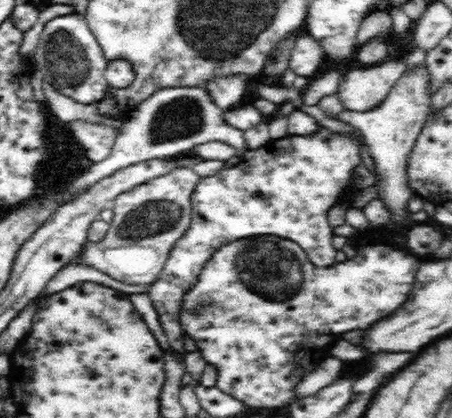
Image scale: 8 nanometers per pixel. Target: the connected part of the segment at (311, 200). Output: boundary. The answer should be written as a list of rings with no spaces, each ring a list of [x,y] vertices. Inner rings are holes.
[[[319,127],[317,132],[307,136],[286,136],[282,139],[270,139],[263,147],[248,149],[240,157],[240,161],[231,168],[219,170],[215,176],[206,176],[196,184],[191,196],[192,219],[189,228],[174,244],[169,258],[159,275],[159,278],[150,284],[148,295],[151,297],[159,321],[169,339],[171,351],[179,353],[185,358],[187,350],[183,347],[184,331],[179,323],[179,308],[183,296],[196,283],[204,264],[224,244],[258,235],[275,235],[296,242],[309,257],[309,260],[319,267],[328,267],[335,261],[336,248],[332,245],[334,238],[331,226],[327,224],[327,212],[335,206],[343,196],[349,200],[351,193],[347,193],[347,182],[355,166],[361,164],[361,141],[349,133],[337,133],[325,127]]]

